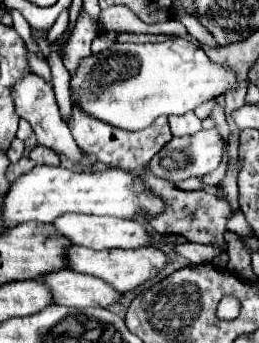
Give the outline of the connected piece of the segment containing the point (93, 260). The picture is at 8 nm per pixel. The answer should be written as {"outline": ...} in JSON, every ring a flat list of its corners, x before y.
{"outline":[[72,245,68,251,68,263,70,269,80,271,80,273,88,273,94,277,102,277,104,281,110,281,110,285,114,285,114,289,126,293,126,291,134,291,136,287,144,285,146,281,150,281,158,271,162,271,168,265,168,257,164,255,164,251,160,249,108,249,108,251,96,251,96,249,86,249,86,247,78,247]]}

